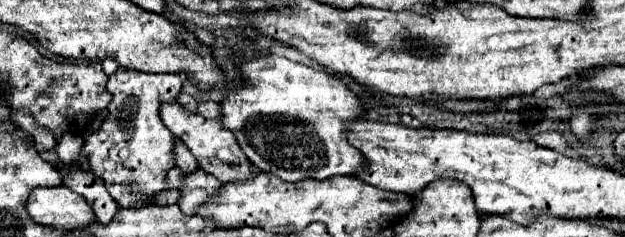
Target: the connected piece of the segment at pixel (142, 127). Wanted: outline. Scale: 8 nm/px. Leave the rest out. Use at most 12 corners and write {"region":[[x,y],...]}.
{"region":[[126,67],[86,137],[118,207],[170,189],[176,137],[160,119],[182,81]]}

